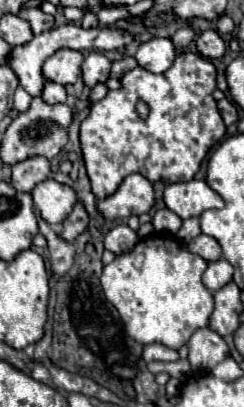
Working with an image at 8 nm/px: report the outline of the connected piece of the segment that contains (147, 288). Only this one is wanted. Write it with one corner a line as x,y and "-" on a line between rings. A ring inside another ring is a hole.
155,236
139,242
131,252
115,256
115,260
103,268
101,286
109,302
113,302
113,306
117,308
125,330
133,340
137,340
139,344
159,342
163,346
179,350
189,342
195,330
209,324
209,318
213,314
213,292
207,290
201,282
205,270
207,262
201,256
195,256
185,250
183,242
173,236

